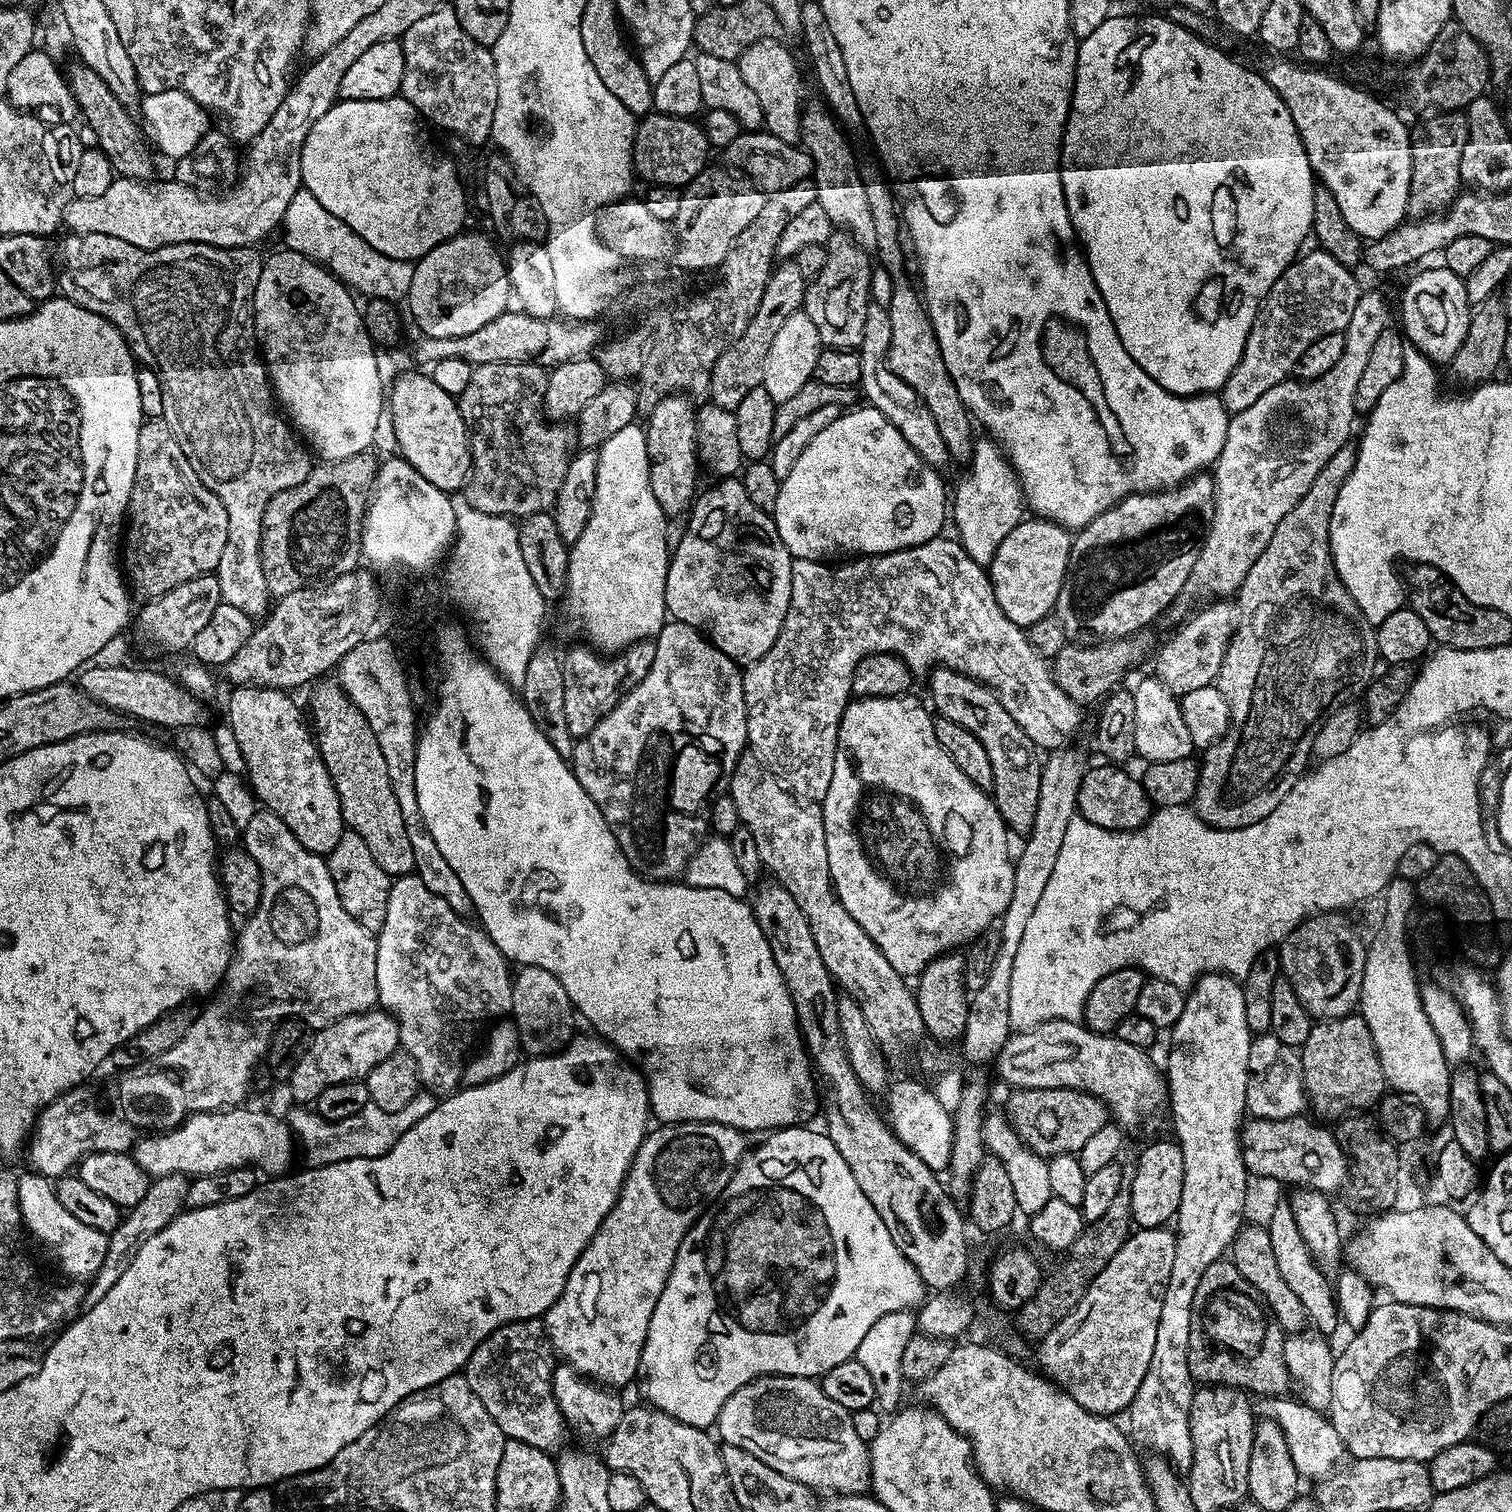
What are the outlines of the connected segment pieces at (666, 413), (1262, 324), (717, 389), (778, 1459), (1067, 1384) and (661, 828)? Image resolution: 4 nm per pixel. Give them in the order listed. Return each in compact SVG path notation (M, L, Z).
M684 394L663 396L651 405L646 423L646 450L650 462L650 490L658 498L665 517L683 517L693 507L698 496L696 488L696 464L698 465L698 437L696 435L697 409Z
M1319 250L1307 252L1292 261L1274 286L1270 286L1260 304L1242 358L1238 358L1234 374L1230 374L1222 389L1224 409L1229 414L1246 410L1253 402L1258 402L1266 390L1289 379L1298 358L1302 358L1302 353L1318 342L1318 338L1343 333L1350 326L1350 317L1354 314L1354 306L1358 306L1362 291L1362 285L1356 281L1357 273L1336 258L1330 258L1330 254Z
M785 259L769 271L759 293L758 310L754 310L754 318L750 318L750 326L746 326L746 330L742 330L742 338L738 338L726 350L722 350L718 362L714 362L707 391L711 403L719 408L734 410L738 402L742 402L742 398L750 394L750 390L763 385L766 354L770 354L770 345L774 343L778 329L785 324L786 318L803 309L805 287L806 281L798 270L795 259Z
M760 1376L746 1386L734 1390L716 1417L715 1431L720 1431L719 1439L730 1446L738 1446L754 1458L766 1462L778 1474L794 1478L813 1490L825 1488L828 1494L861 1494L869 1491L872 1482L872 1462L866 1441L858 1438L854 1430L852 1413L847 1412L838 1402L826 1398L819 1383L807 1376Z
M1167 1227L1136 1228L1118 1254L1106 1262L1098 1278L1090 1282L1082 1302L1078 1302L1078 1306L1074 1306L1074 1310L1039 1341L1043 1375L1069 1392L1078 1406L1112 1418L1117 1415L1115 1412L1123 1413L1132 1403L1134 1394L1138 1394L1138 1386L1142 1386L1142 1378L1146 1378L1154 1354L1154 1337L1158 1335L1158 1318L1162 1314L1162 1294L1166 1294L1170 1270L1174 1270L1175 1245L1176 1232Z
M672 620L665 623L662 631L656 633L654 643L656 645L654 662L650 666L646 678L642 678L642 682L638 682L628 692L625 692L621 700L597 722L594 730L590 730L573 743L570 763L572 772L578 778L582 790L586 790L586 794L590 794L590 798L594 798L598 810L602 810L602 818L606 818L629 865L633 869L643 870L649 881L672 882L688 867L688 859L695 854L696 849L709 835L712 801L714 797L725 795L729 791L734 770L740 765L740 761L749 747L748 711L744 701L744 672L741 665L737 661L731 660L728 653L715 648L712 641L701 635L697 629L684 624L681 620Z

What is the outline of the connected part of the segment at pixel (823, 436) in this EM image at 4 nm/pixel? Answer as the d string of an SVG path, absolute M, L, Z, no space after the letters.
M871 406L853 407L845 411L836 421L831 422L798 454L798 462L794 462L794 470L790 470L787 478L780 482L778 498L770 509L772 521L776 523L776 538L784 544L786 551L797 561L800 560L828 560L831 556L872 556L868 558L879 558L885 554L896 554L905 548L916 548L927 540L935 540L941 535L940 527L946 524L946 492L944 496L944 484L940 481L941 473L927 464L920 455L915 452L894 430L894 426L878 409Z

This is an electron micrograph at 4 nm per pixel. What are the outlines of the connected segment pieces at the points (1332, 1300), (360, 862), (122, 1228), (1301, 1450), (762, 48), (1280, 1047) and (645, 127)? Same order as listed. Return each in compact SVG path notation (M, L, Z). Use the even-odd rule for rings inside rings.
M1291 1203L1276 1204L1272 1208L1272 1217L1266 1220L1270 1234L1270 1246L1274 1246L1274 1259L1278 1262L1278 1270L1282 1278L1290 1285L1290 1290L1302 1298L1302 1306L1306 1306L1311 1327L1321 1334L1332 1334L1336 1327L1341 1327L1340 1310L1336 1305L1336 1290L1333 1281L1328 1280L1318 1270L1312 1260L1310 1250L1298 1231L1298 1222L1294 1222Z
M349 830L342 834L342 838L338 838L338 846L334 846L326 859L334 890L338 890L338 898L342 902L342 910L346 910L346 914L350 914L350 918L354 918L354 922L358 922L358 926L362 926L367 932L379 933L382 922L386 922L386 902L390 898L393 877L388 876L374 862L369 847L359 834Z
M186 1175L157 1176L151 1181L142 1200L133 1208L127 1209L119 1226L111 1232L105 1243L102 1266L97 1268L95 1276L91 1277L87 1285L83 1303L85 1309L92 1308L102 1302L102 1298L106 1298L106 1290L110 1290L110 1286L114 1286L114 1282L118 1282L118 1278L126 1274L126 1266L130 1266L134 1254L142 1250L142 1242L154 1238L158 1230L165 1228L174 1217L185 1211L184 1199L189 1183L189 1177Z
M1268 1398L1263 1401L1260 1416L1271 1418L1286 1434L1286 1446L1290 1446L1290 1458L1294 1458L1294 1466L1301 1477L1319 1481L1332 1475L1340 1459L1345 1459L1346 1449L1342 1438L1338 1438L1338 1430L1334 1430L1331 1419L1323 1411L1310 1408L1299 1399Z
M779 39L754 42L739 58L742 78L754 90L758 103L764 111L764 128L782 142L796 144L801 139L800 118L800 68L792 57L792 52Z
M1257 1035L1250 1046L1246 1098L1247 1111L1257 1120L1285 1120L1301 1115L1306 1108L1306 1093L1299 1051L1286 1046L1277 1036Z
M651 111L636 125L636 141L632 147L632 166L637 177L640 176L652 186L686 186L699 172L709 167L708 152L710 145L708 135L695 119L683 116L667 116L658 111Z

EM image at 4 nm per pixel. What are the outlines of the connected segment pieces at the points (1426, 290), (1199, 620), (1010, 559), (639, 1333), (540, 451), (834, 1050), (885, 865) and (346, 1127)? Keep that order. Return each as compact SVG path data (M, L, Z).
M1437 266L1420 272L1404 288L1404 297L1400 300L1400 316L1404 319L1403 335L1411 347L1416 348L1421 354L1427 356L1437 366L1447 365L1458 354L1458 346L1466 338L1468 317L1470 315L1470 301L1468 291L1464 289L1464 280L1448 268Z
M1224 598L1208 602L1201 612L1196 612L1164 645L1159 645L1155 653L1155 679L1160 680L1177 697L1190 693L1190 690L1201 689L1211 685L1222 666L1222 658L1232 641L1232 634L1238 623L1238 612L1235 607L1228 605Z
M1025 518L1002 538L995 558L987 565L986 571L992 579L1002 614L1020 628L1027 630L1034 622L1053 615L1055 608L1052 607L1064 588L1064 575L1070 572L1068 555L1072 552L1072 540L1068 531L1065 525L1055 520Z
M689 1120L683 1124L660 1124L649 1131L648 1135L644 1137L642 1146L638 1146L638 1154L634 1154L634 1162L628 1165L628 1176L619 1188L620 1193L615 1206L610 1210L610 1214L606 1214L606 1218L598 1226L594 1238L590 1238L590 1242L582 1250L578 1262L574 1262L574 1266L566 1278L566 1286L562 1290L562 1294L554 1302L554 1306L550 1306L542 1317L544 1329L548 1331L548 1341L552 1343L557 1357L563 1358L588 1379L595 1380L597 1384L603 1384L613 1390L623 1389L623 1384L628 1384L631 1380L633 1383L637 1379L636 1371L642 1358L642 1346L646 1342L650 1330L650 1318L654 1314L654 1306L658 1306L658 1298L662 1298L662 1290L672 1273L678 1246L700 1215L723 1197L724 1187L736 1173L741 1158L746 1154L744 1140L746 1140L745 1133L741 1132L739 1128L731 1128L725 1124L698 1122L697 1120Z
M492 362L473 367L470 380L457 401L467 427L472 454L468 481L462 489L462 496L468 499L469 509L509 518L523 518L539 512L551 513L555 509L568 463L572 461L578 444L578 436L568 426L547 419L544 410L547 381L547 369L532 363Z
M772 882L772 885L770 885L769 888L764 888L761 890L760 893L757 894L756 900L754 899L754 911L756 913L756 921L758 922L758 926L762 926L762 934L764 935L763 939L766 942L770 942L770 954L774 954L774 962L778 966L778 970L782 974L782 978L784 979L784 981L786 982L786 986L788 987L788 993L790 994L790 998L794 1002L794 1010L796 1011L796 1024L799 1025L800 1027L800 1036L803 1037L804 1039L804 1046L807 1051L809 1061L814 1069L815 1075L818 1077L818 1080L819 1080L819 1075L820 1075L820 1080L822 1083L824 1083L824 1092L822 1088L822 1100L824 1096L824 1124L825 1126L823 1125L823 1127L826 1129L826 1135L828 1135L828 1137L830 1138L830 1142L834 1142L834 1146L838 1150L838 1154L842 1154L842 1158L846 1158L846 1166L850 1166L850 1174L854 1174L854 1182L858 1182L858 1186L862 1186L862 1194L866 1194L866 1198L870 1198L870 1206L874 1206L874 1210L878 1210L878 1214L882 1218L882 1222L886 1222L886 1230L890 1230L890 1234L894 1238L894 1242L900 1247L904 1257L907 1258L908 1261L914 1265L914 1267L916 1267L916 1269L918 1270L918 1274L924 1280L925 1285L927 1285L929 1289L935 1290L936 1292L948 1292L949 1290L959 1289L956 1287L958 1287L959 1284L963 1282L964 1275L966 1275L968 1272L968 1228L969 1228L969 1225L966 1223L965 1213L962 1211L962 1208L959 1208L959 1206L956 1205L955 1202L952 1201L950 1197L948 1197L947 1190L944 1189L942 1185L940 1185L939 1178L936 1177L934 1173L932 1173L933 1165L929 1163L929 1161L927 1160L918 1158L918 1154L914 1154L913 1152L911 1152L910 1149L908 1149L906 1145L903 1144L903 1142L901 1142L901 1140L898 1137L896 1137L895 1134L893 1134L892 1129L887 1119L885 1119L885 1117L882 1115L881 1109L879 1112L879 1110L876 1109L874 1105L872 1105L872 1103L874 1103L873 1097L867 1092L866 1089L864 1089L864 1087L862 1086L862 1082L858 1082L858 1074L854 1074L854 1066L850 1066L850 1058L846 1054L846 1046L842 1042L842 1026L838 1026L838 988L832 979L830 970L826 970L826 962L822 962L822 954L818 954L818 945L814 943L814 934L810 934L810 922L806 918L806 914L802 914L802 906L798 906L798 902L794 902L794 898L788 893L787 890L785 890L785 888L782 885L780 885L780 883Z
M912 694L902 696L865 696L853 699L849 703L848 711L840 723L838 742L836 743L834 778L830 784L830 790L826 790L822 801L824 828L827 832L829 834L848 832L849 838L856 843L836 844L834 842L828 847L832 887L836 890L836 897L842 902L842 906L846 906L848 913L854 916L857 922L864 925L864 928L868 931L873 931L875 929L874 926L880 924L896 924L892 932L882 937L878 936L875 941L878 948L882 950L882 954L886 954L886 962L890 962L890 966L894 966L894 970L898 970L900 975L905 978L919 977L923 968L936 956L959 949L961 947L959 944L964 944L967 940L974 939L979 932L986 931L991 924L993 927L1003 916L1006 906L1010 906L1010 894L1014 894L1013 882L1016 870L1015 863L1011 861L1004 860L1000 864L994 864L991 858L985 858L980 864L952 864L952 856L956 856L956 852L952 852L952 848L945 846L940 841L940 836L936 836L936 828L932 828L932 820L928 820L928 812L924 812L923 806L934 808L940 800L980 801L980 799L982 799L982 802L986 802L986 806L988 806L993 797L986 794L985 789L974 786L974 782L970 782L970 778L966 778L966 774L962 774L962 770L958 770L958 766L952 764L950 754L946 754L946 750L942 750L942 746L936 737L936 720L933 713L931 711L929 711L930 713L923 712L923 706L912 697Z
M421 1090L416 1093L414 1098L410 1098L410 1102L406 1102L406 1106L402 1106L402 1110L393 1112L382 1110L377 1104L370 1102L365 1108L358 1110L358 1114L354 1114L354 1118L327 1120L311 1107L296 1106L293 1107L292 1113L287 1113L286 1119L299 1147L300 1144L304 1147L307 1163L319 1166L334 1162L346 1162L350 1158L374 1158L386 1154L394 1146L394 1142L398 1142L398 1138L402 1138L402 1134L406 1134L406 1130L410 1130L410 1126L414 1126L414 1122L426 1118L426 1114L430 1114L430 1110L434 1110L436 1103L438 1103L437 1097L430 1092Z

